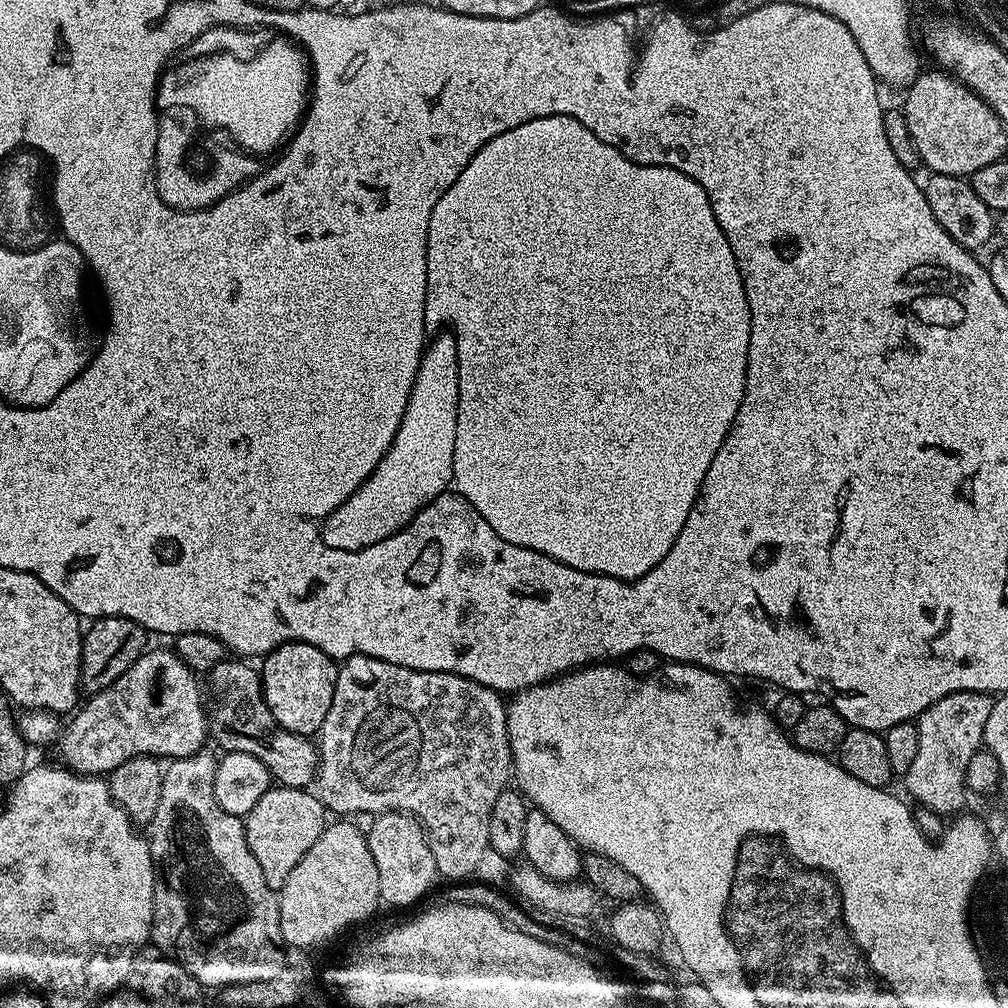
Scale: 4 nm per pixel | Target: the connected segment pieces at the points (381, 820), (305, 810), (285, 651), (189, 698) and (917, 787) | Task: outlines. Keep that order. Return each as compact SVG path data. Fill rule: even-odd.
M386 812L375 817L372 829L367 829L366 835L370 854L374 854L374 866L378 866L378 890L380 899L387 904L412 904L420 900L432 888L432 879L437 879L434 854L428 845L428 834L415 816L402 812Z
M269 786L266 794L254 802L254 808L243 817L246 842L258 864L263 877L272 889L279 890L294 866L318 842L322 830L326 827L326 809L315 791L308 788L285 788Z
M288 643L269 652L262 664L264 700L268 703L271 719L276 719L275 723L285 733L297 737L308 738L319 733L334 698L337 661L312 645Z
M160 648L157 652L145 650L132 663L132 668L126 670L126 674L118 677L120 688L128 688L128 692L132 692L132 696L140 696L140 692L144 692L144 688L148 688L148 696L156 696L156 700L132 700L132 704L128 704L128 720L124 720L124 728L108 728L108 724L112 724L112 720L108 720L108 716L120 716L120 712L105 712L100 702L88 704L76 717L72 720L72 725L67 725L67 734L61 735L58 740L60 746L60 756L65 765L74 772L81 774L108 774L116 768L116 760L122 763L135 756L152 756L157 758L171 758L173 760L186 758L188 755L201 751L205 747L204 739L208 736L208 724L204 721L204 704L200 701L200 684L197 673L187 668L175 651ZM160 692L172 692L172 696L180 696L180 700L168 700L168 704L164 704L164 700L160 700Z
M955 692L934 702L914 723L918 730L918 754L902 780L908 792L924 808L940 816L959 813L966 795L966 768L984 743L986 718L990 718L993 697L987 692Z

